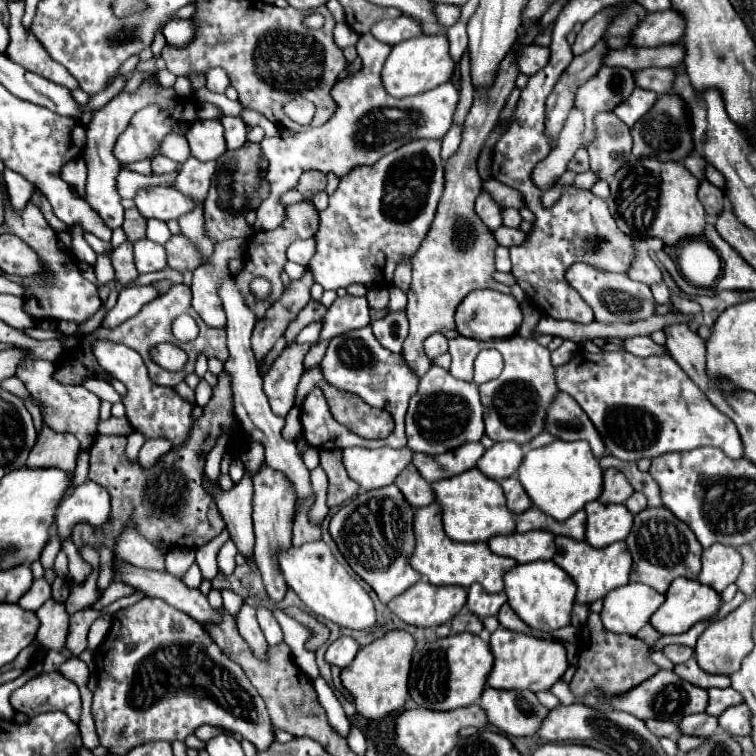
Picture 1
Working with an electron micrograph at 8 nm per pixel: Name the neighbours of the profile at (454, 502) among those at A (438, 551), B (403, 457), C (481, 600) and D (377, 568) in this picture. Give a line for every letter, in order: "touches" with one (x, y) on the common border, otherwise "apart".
A: touches (446, 532)
B: apart
C: apart
D: apart

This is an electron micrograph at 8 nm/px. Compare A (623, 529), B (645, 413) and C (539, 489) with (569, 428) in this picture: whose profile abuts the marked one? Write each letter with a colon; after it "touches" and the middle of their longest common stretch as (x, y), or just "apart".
A: apart
B: touches (588, 417)
C: touches (585, 442)

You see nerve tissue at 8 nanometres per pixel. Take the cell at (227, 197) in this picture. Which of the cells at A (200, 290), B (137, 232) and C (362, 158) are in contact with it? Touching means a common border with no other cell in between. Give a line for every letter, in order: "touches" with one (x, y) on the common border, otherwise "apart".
A: touches (230, 237)
B: apart
C: touches (267, 195)

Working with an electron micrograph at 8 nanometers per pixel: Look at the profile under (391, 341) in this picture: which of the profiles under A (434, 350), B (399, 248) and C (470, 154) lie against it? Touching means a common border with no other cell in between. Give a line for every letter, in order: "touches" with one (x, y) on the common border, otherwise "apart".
A: apart
B: apart
C: touches (408, 330)

